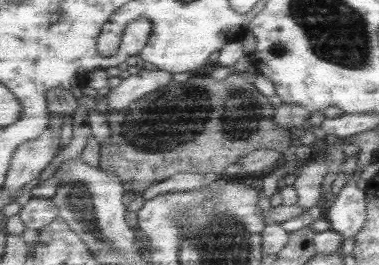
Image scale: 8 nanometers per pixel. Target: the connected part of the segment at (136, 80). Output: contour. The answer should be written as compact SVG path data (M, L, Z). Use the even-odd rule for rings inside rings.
M148 66L141 68L139 73L130 75L122 80L119 85L106 92L107 108L108 110L126 110L132 106L132 103L144 98L148 93L161 89L162 86L166 86L170 82L172 82L172 74L170 72Z

